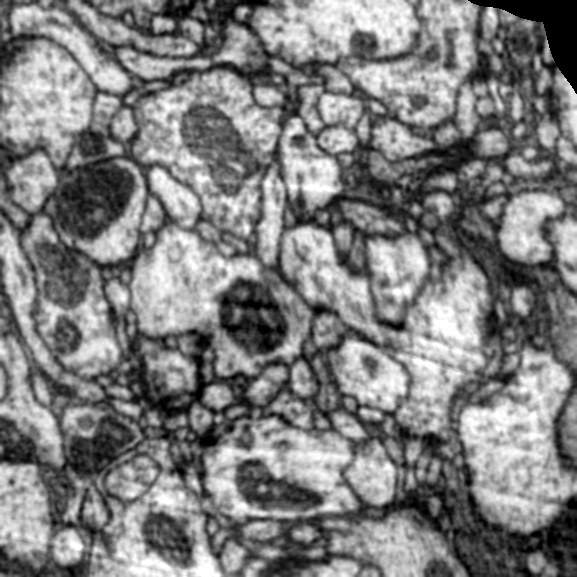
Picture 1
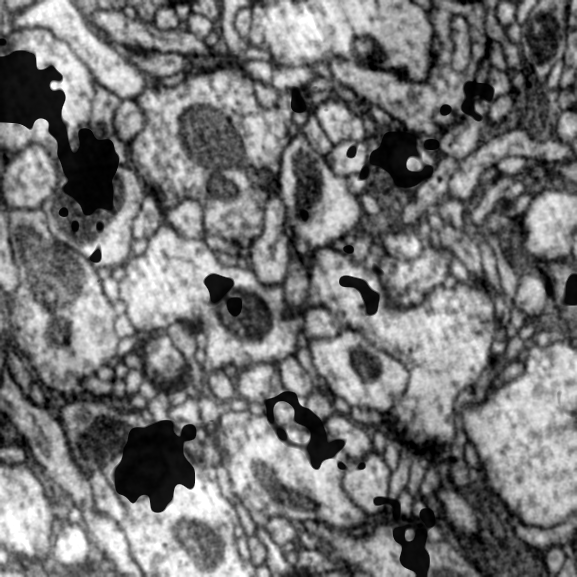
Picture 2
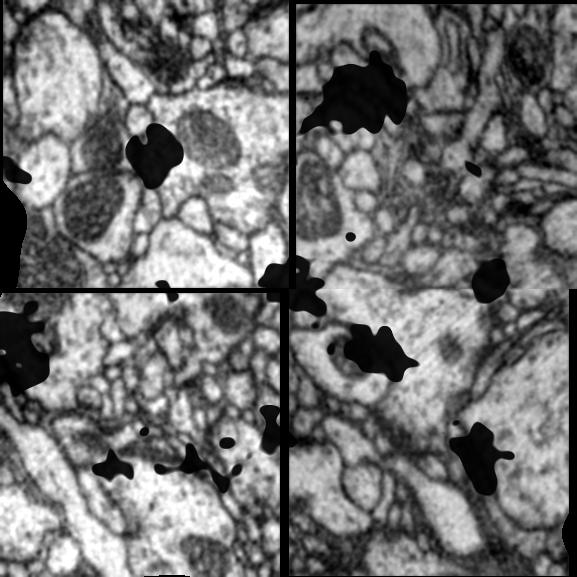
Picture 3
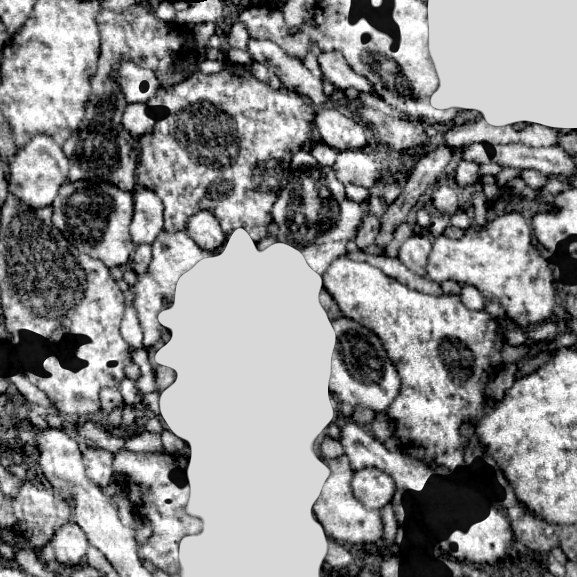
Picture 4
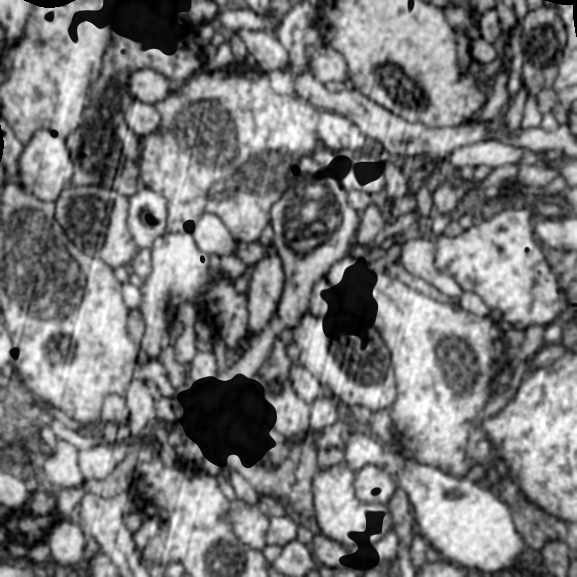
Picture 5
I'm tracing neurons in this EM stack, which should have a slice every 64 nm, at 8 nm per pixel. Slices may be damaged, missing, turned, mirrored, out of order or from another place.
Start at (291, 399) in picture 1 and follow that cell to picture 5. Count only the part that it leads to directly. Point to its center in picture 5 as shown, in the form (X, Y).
(287, 414)

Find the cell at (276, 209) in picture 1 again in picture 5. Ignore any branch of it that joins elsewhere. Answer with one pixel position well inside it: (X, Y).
(267, 278)

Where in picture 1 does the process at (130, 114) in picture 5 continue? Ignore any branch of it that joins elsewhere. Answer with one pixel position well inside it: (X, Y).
(124, 125)

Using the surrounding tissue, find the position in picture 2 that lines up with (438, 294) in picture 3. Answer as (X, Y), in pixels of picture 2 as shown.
(444, 297)

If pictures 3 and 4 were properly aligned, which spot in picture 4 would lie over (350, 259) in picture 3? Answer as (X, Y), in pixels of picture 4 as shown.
(343, 247)

